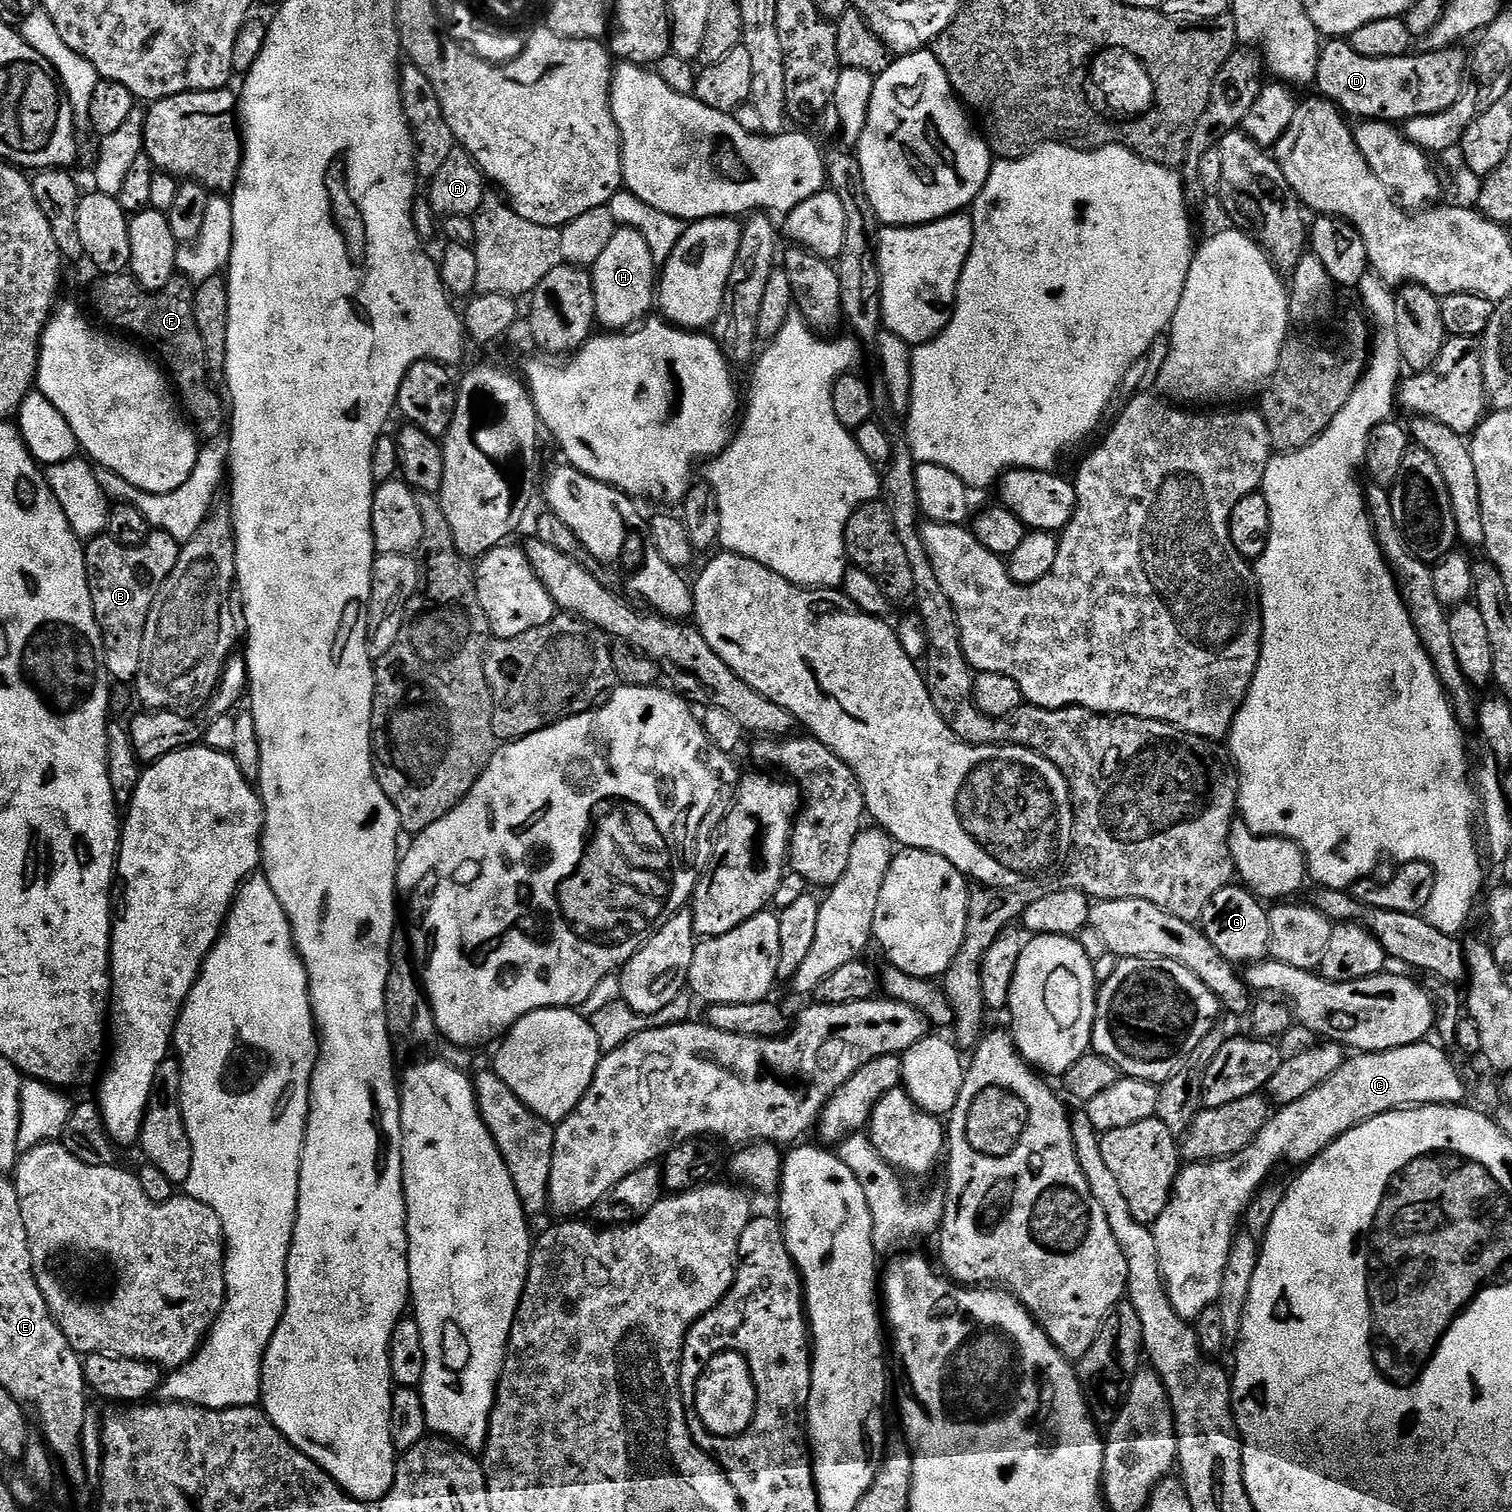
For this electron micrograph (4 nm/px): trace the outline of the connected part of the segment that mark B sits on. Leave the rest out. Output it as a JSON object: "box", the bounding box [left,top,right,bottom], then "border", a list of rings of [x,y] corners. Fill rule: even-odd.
{"box":[84,530,180,686],"border":[[[159,530],[149,531],[138,546],[126,546],[113,536],[93,536],[84,544],[88,585],[100,633],[104,639],[106,670],[113,681],[128,686],[133,683],[142,662],[142,638],[146,618],[158,590],[170,578],[180,557],[179,539]]]}

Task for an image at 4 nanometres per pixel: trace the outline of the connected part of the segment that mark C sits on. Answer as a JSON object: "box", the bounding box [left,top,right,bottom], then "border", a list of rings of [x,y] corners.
{"box":[1151,1043,1464,1322],"border":[[[1428,1043],[1411,1044],[1385,1052],[1349,1055],[1344,1065],[1334,1074],[1330,1074],[1330,1078],[1326,1078],[1322,1086],[1310,1090],[1306,1098],[1298,1098],[1298,1102],[1283,1105],[1276,1110],[1280,1112],[1273,1111],[1266,1126],[1262,1126],[1262,1130],[1254,1138],[1254,1142],[1246,1146],[1246,1150],[1225,1160],[1192,1162],[1181,1167],[1166,1210],[1162,1210],[1155,1224],[1151,1225],[1154,1238],[1158,1242],[1160,1275],[1164,1278],[1164,1289],[1168,1291],[1170,1302],[1181,1318],[1195,1322],[1207,1307],[1219,1301],[1222,1270],[1226,1270],[1226,1258],[1230,1258],[1230,1246],[1238,1235],[1248,1204],[1255,1198],[1257,1192],[1269,1183],[1271,1176],[1268,1175],[1279,1164],[1289,1160],[1292,1164],[1307,1166],[1342,1134],[1387,1112],[1430,1104],[1456,1106],[1463,1101],[1460,1099],[1464,1096],[1464,1084],[1460,1081],[1459,1070],[1452,1065],[1442,1049]]]}

